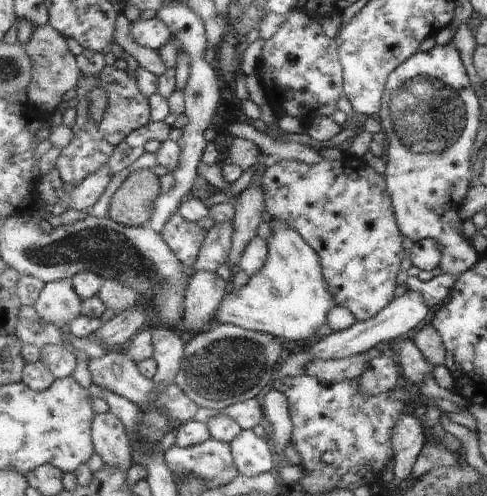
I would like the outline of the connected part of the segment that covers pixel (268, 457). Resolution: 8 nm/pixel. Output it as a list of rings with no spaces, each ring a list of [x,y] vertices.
[[[243,429],[230,446],[239,472],[243,476],[273,473],[278,466],[271,441],[266,437],[257,436],[251,429]]]

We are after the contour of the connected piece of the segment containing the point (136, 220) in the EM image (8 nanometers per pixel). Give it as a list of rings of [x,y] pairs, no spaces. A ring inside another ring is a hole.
[[[150,168],[133,170],[113,194],[107,215],[128,227],[148,226],[151,216],[155,214],[155,202],[161,197],[161,184],[157,174],[151,172]]]

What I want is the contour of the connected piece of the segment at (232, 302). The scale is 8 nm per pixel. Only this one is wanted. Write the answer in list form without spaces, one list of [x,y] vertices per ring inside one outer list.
[[[272,217],[269,220],[269,226],[274,234],[271,238],[267,238],[269,258],[267,258],[265,268],[259,274],[251,276],[248,283],[239,288],[237,292],[231,291],[223,298],[214,325],[237,325],[247,330],[273,334],[277,338],[299,344],[317,336],[319,330],[329,324],[327,316],[337,306],[337,302],[335,302],[335,295],[327,284],[327,279],[323,278],[323,267],[319,260],[319,254],[311,248],[310,243],[303,238],[303,235],[299,234],[299,231],[289,223],[283,222],[281,218]]]

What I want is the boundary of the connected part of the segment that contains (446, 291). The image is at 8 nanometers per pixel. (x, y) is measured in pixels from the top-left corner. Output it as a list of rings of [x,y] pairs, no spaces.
[[[442,272],[429,282],[423,282],[415,276],[411,276],[407,278],[405,284],[408,289],[421,292],[429,306],[435,306],[435,304],[441,306],[451,296],[453,288],[456,288],[457,280],[459,280],[459,276]]]

